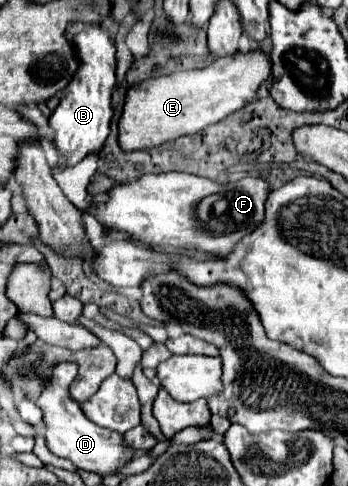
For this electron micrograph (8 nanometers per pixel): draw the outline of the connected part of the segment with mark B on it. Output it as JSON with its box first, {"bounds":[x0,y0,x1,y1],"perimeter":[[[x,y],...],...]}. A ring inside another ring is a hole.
{"bounds":[51,22,115,170],"perimeter":[[[71,22],[67,26],[65,38],[75,48],[81,64],[73,80],[63,90],[63,98],[55,112],[51,114],[51,128],[55,130],[55,146],[59,156],[59,170],[81,162],[89,152],[103,148],[109,134],[109,124],[113,118],[111,94],[115,90],[115,44],[109,32],[101,24],[81,24]]]}

